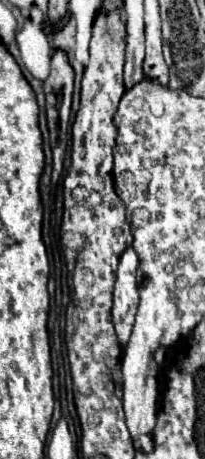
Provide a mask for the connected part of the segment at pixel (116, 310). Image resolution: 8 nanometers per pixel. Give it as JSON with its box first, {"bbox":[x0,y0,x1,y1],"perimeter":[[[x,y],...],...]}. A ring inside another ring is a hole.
{"bbox":[113,248,139,346],"perimeter":[[[127,248],[119,260],[117,280],[113,290],[113,324],[119,336],[119,342],[125,346],[129,342],[133,322],[135,322],[135,308],[137,308],[137,280],[135,272],[139,266],[137,252]]]}

